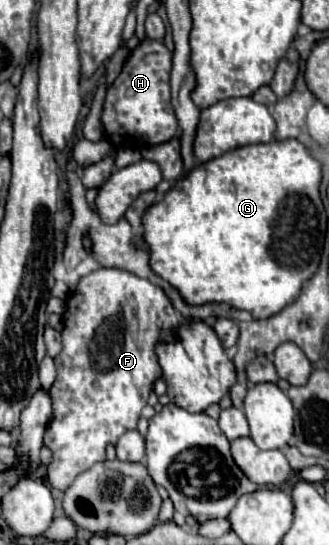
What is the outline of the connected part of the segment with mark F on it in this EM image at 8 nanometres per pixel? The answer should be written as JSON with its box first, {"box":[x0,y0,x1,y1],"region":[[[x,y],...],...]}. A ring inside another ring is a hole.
{"box":[44,268,176,492],"region":[[[98,268],[88,276],[80,278],[78,288],[66,300],[62,332],[64,348],[60,356],[54,358],[58,370],[56,380],[50,388],[50,396],[54,400],[54,414],[44,434],[44,444],[54,454],[52,462],[48,464],[48,482],[52,488],[64,492],[78,474],[86,472],[94,462],[106,460],[106,444],[116,444],[116,440],[126,430],[136,428],[152,384],[162,376],[154,346],[156,342],[170,342],[176,326],[176,310],[172,308],[162,288],[154,286],[152,282],[118,268]]]}

